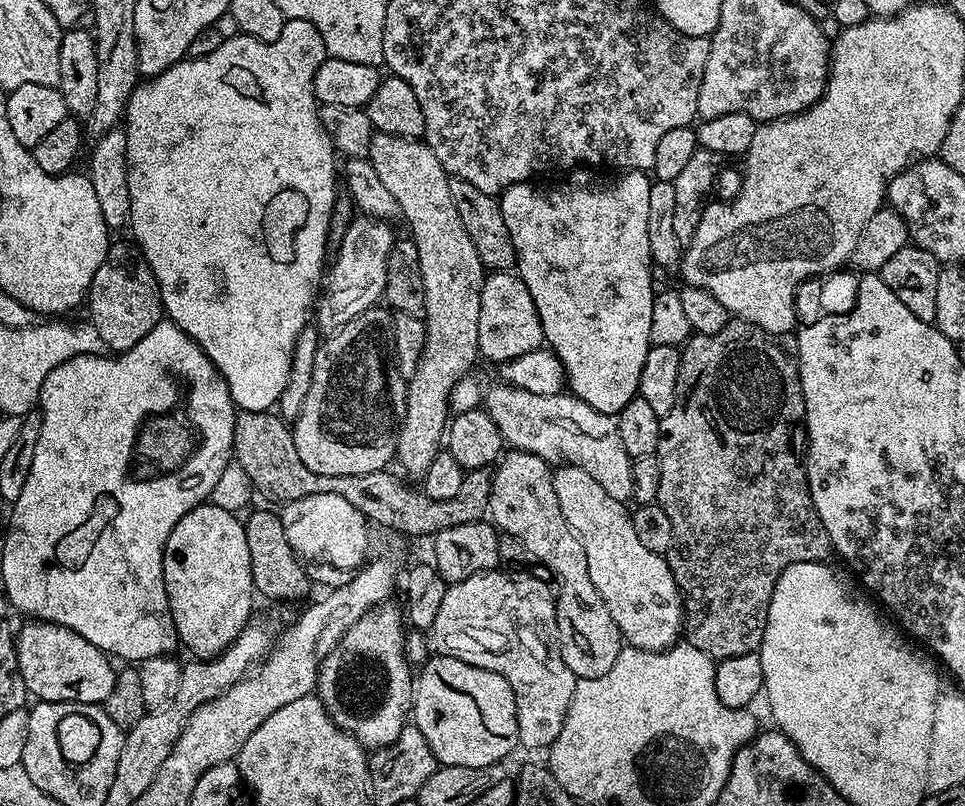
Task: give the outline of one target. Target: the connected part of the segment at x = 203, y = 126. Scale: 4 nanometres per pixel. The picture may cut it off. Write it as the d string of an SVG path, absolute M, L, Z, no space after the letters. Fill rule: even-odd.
M287 19L282 34L272 44L241 34L229 40L221 40L219 49L214 50L212 56L182 59L177 64L171 64L162 74L137 83L122 117L128 155L131 239L158 282L160 303L167 319L203 347L210 362L228 383L230 394L240 412L267 412L278 405L290 374L296 339L314 312L320 284L318 278L320 276L321 279L323 271L324 247L328 244L330 210L334 204L334 170L338 168L337 153L324 135L324 127L320 124L320 108L312 92L311 80L316 73L316 66L327 58L325 40L314 25L307 20ZM304 31L309 32L312 38L304 39L294 33Z

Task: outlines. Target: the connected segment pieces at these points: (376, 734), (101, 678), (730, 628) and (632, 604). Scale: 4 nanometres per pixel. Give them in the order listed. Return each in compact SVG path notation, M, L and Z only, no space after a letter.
M381 602L339 633L336 645L320 661L316 691L328 717L365 750L395 742L410 716L414 672L406 651L406 620L394 605Z
M49 623L47 627L48 632L15 633L16 661L25 689L33 692L35 699L40 702L49 700L103 705L110 690L114 690L117 674L108 653L86 642L82 634L66 626Z
M739 318L729 319L728 325L718 334L709 336L693 335L683 345L678 366L678 386L674 407L670 414L663 416L660 422L660 437L656 447L655 458L660 467L660 485L655 503L666 510L670 523L674 525L675 547L680 548L684 560L688 563L688 580L692 583L692 600L690 596L691 619L686 624L686 640L691 647L702 650L702 654L721 662L738 655L755 653L760 647L766 618L770 610L770 598L774 598L774 586L778 586L778 578L790 565L802 560L824 562L833 555L830 534L826 534L826 526L822 526L822 518L818 518L818 510L814 506L814 498L808 485L808 469L802 455L802 445L806 440L806 421L804 419L804 395L800 381L800 366L791 351L780 345L779 339L762 331L758 326L747 324Z
M560 466L555 469L552 481L562 506L562 514L586 550L590 582L594 582L602 602L606 602L606 610L610 610L610 618L618 626L621 637L631 647L647 652L662 652L672 647L681 639L686 624L686 600L680 597L680 584L671 566L664 561L667 559L661 553L646 550L646 546L642 546L634 531L632 512L624 509L627 508L625 501L610 498L610 494L606 494L606 490L602 490L602 486L594 482L590 474L586 474L586 470Z

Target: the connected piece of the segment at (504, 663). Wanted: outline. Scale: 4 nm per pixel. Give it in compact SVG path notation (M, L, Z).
M493 570L491 572L479 572L470 578L466 578L457 584L448 584L446 594L442 598L442 606L438 606L438 614L434 617L434 626L426 636L426 643L433 653L437 656L453 656L462 662L470 662L470 666L478 666L490 670L494 674L502 674L506 682L510 682L510 690L514 690L516 699L516 735L521 745L525 744L528 748L547 749L558 738L558 734L564 725L564 719L570 708L570 698L574 698L574 686L577 677L566 666L564 657L560 655L560 631L556 625L556 598L553 589L548 589L549 585L545 581L537 578L535 575L529 576L511 576L508 572Z

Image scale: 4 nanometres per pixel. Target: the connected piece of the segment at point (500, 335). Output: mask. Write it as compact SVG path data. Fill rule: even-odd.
M496 270L485 275L484 289L478 310L478 346L483 359L503 362L513 360L524 354L535 352L545 343L544 327L540 321L538 310L534 306L534 298L530 298L530 290L526 290L526 282L522 282L519 275L512 270Z

